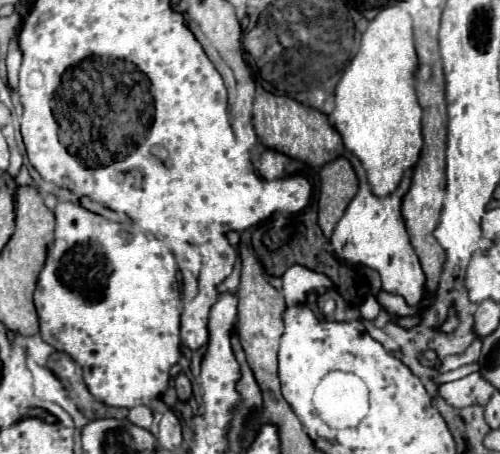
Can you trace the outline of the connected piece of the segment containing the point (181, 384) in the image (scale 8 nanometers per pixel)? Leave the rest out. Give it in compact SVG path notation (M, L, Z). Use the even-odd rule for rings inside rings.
M181 372L175 376L175 390L179 394L179 400L189 400L191 398L191 392L193 392L193 384L191 380Z

